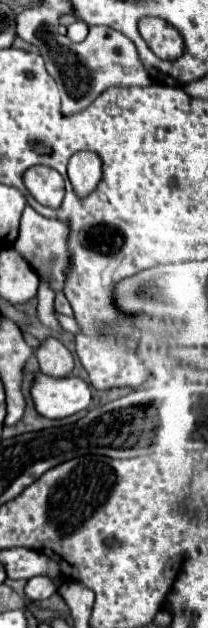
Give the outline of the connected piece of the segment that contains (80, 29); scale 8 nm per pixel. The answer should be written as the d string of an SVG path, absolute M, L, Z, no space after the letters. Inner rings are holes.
M73 22L73 24L67 28L67 38L69 38L71 42L81 42L85 36L87 36L87 26L85 26L85 24Z

